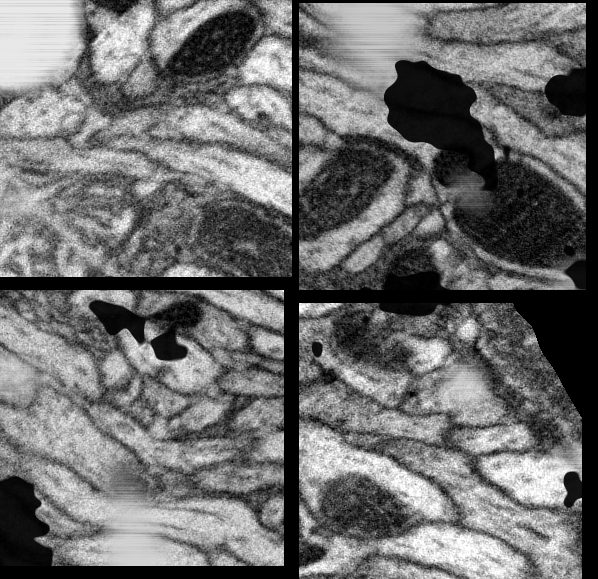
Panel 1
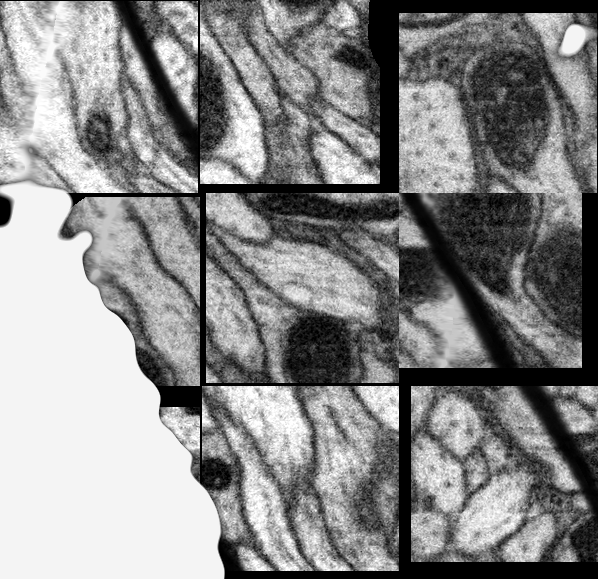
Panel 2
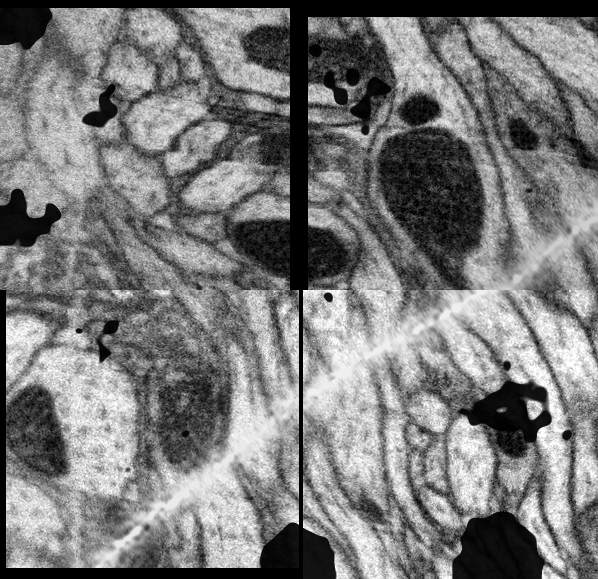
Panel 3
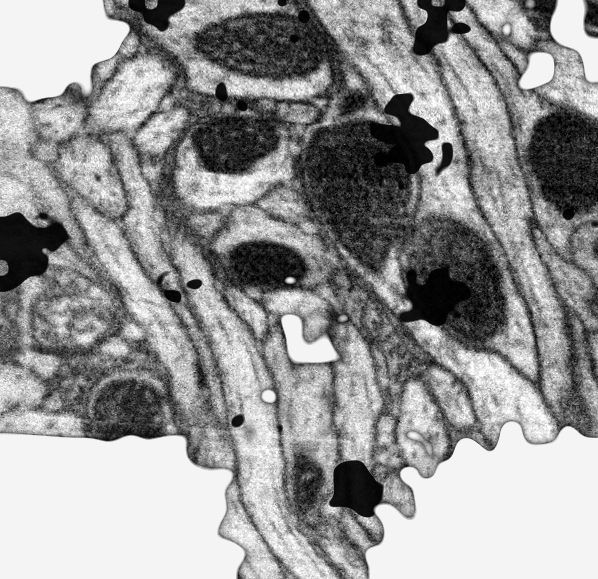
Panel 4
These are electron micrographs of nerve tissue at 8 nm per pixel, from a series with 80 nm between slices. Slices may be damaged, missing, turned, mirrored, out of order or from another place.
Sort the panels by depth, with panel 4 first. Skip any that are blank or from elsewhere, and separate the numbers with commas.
4, 2, 1, 3

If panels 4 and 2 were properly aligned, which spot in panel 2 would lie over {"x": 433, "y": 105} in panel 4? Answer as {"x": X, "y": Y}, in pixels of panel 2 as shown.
{"x": 189, "y": 323}

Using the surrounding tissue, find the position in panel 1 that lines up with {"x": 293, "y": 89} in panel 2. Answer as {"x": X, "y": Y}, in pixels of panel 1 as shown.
{"x": 446, "y": 437}

